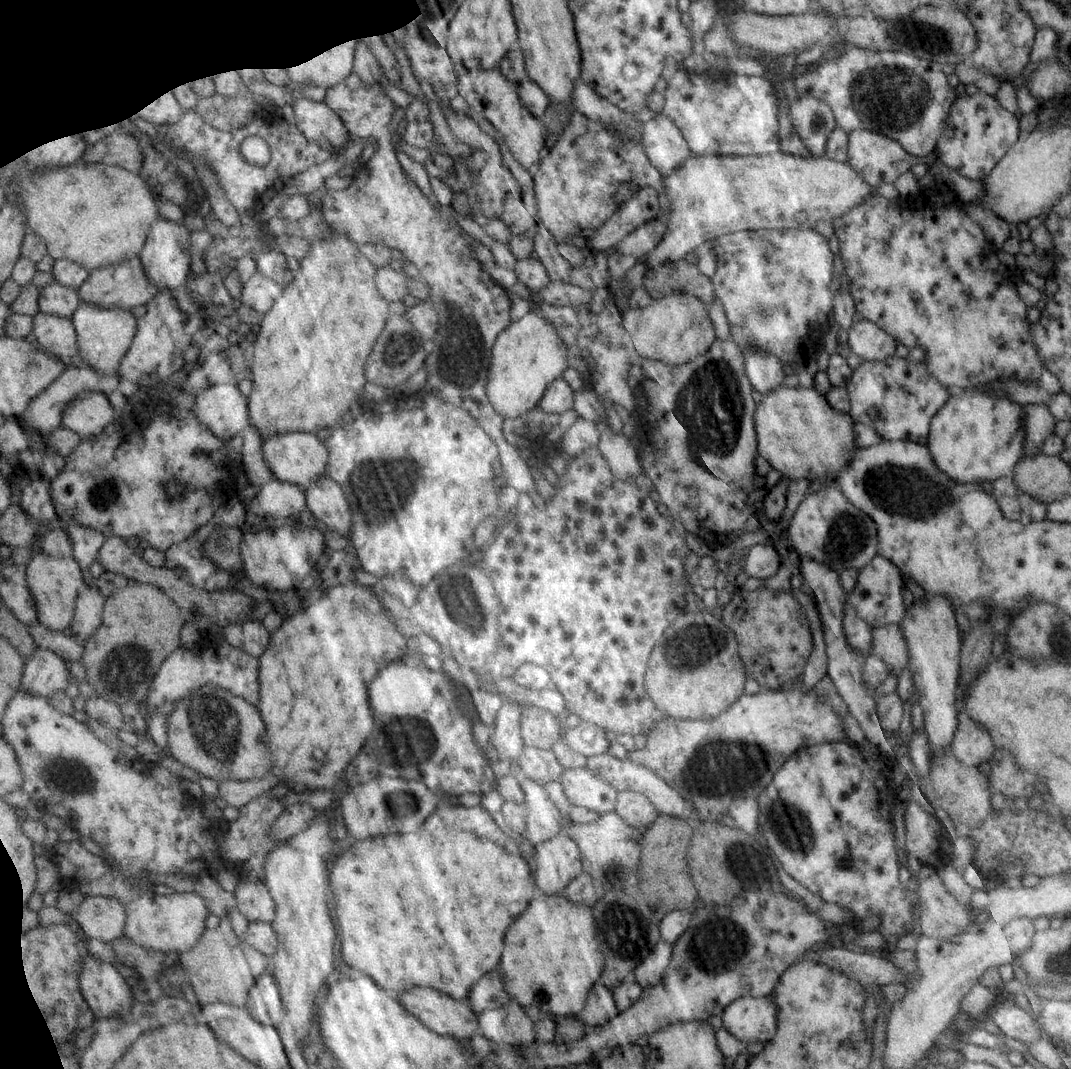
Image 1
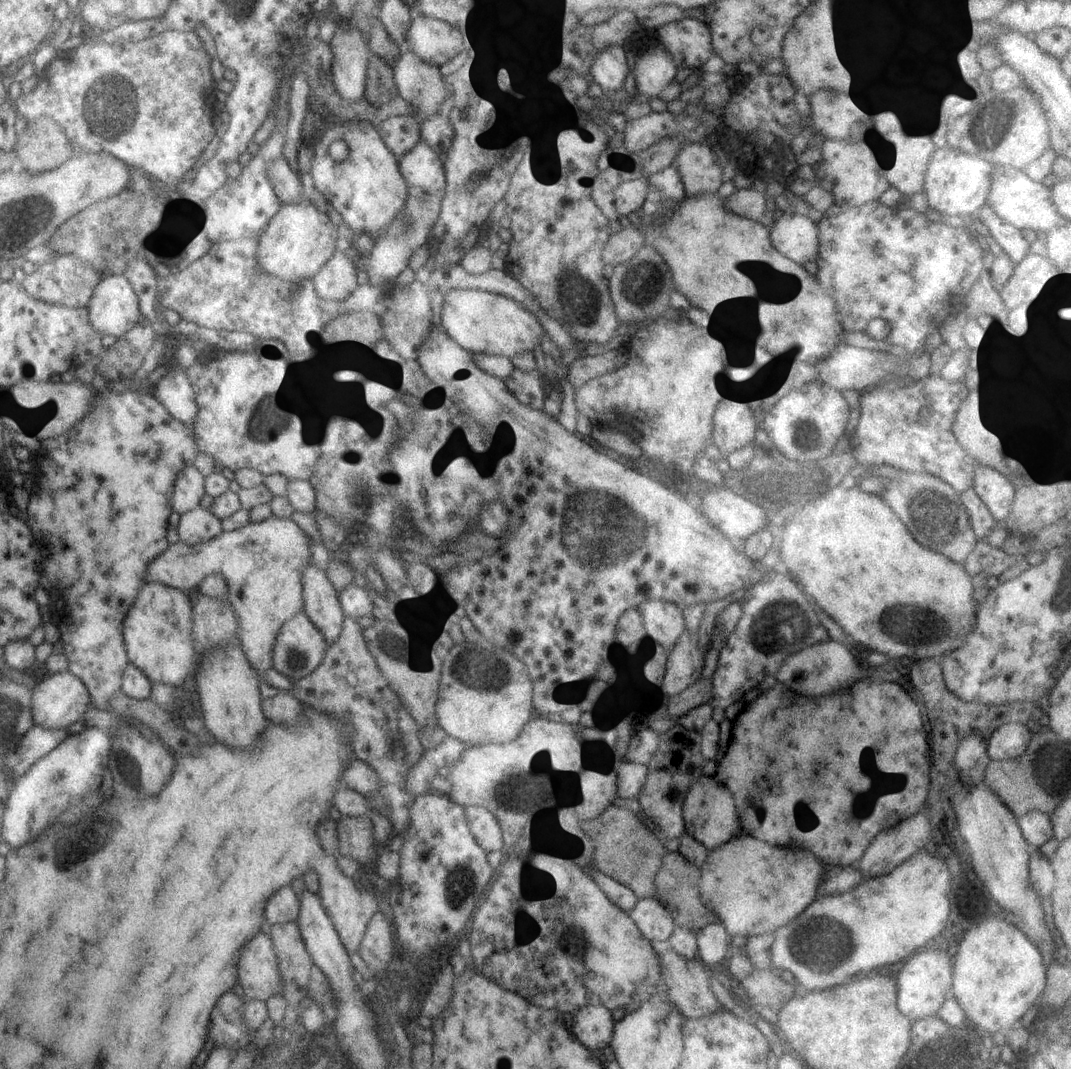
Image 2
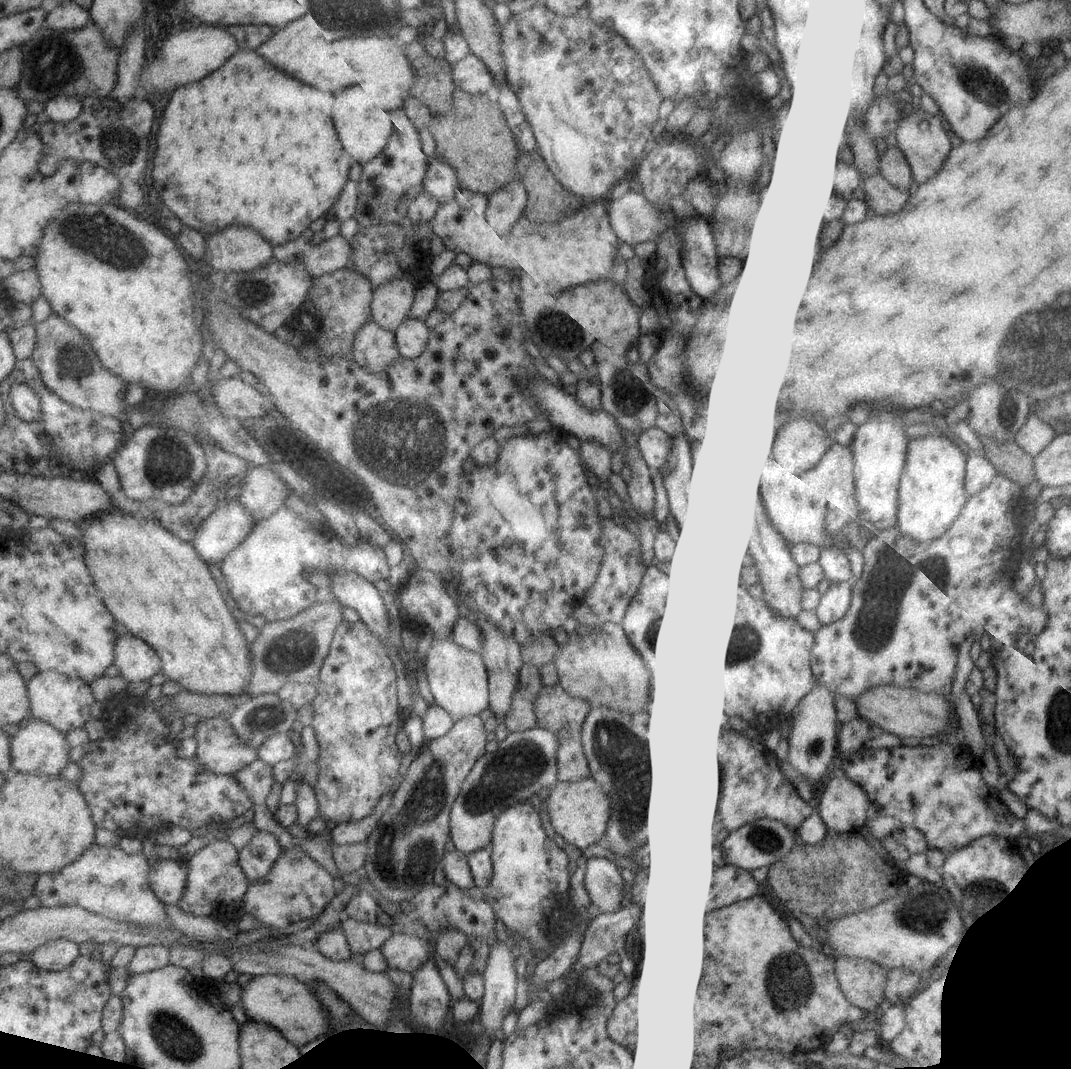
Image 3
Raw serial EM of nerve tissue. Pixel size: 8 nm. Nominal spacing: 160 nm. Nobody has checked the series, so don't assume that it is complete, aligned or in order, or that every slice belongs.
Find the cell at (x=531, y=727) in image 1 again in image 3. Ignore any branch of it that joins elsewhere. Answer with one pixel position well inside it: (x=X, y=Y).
(x=391, y=304)

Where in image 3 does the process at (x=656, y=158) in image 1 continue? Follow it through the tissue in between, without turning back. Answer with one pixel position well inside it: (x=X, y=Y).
(x=602, y=880)

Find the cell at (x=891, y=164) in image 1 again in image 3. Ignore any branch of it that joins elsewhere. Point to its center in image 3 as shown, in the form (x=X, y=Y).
(x=843, y=807)

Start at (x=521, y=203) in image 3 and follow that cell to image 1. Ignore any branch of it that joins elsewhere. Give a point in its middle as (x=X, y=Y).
(x=636, y=810)

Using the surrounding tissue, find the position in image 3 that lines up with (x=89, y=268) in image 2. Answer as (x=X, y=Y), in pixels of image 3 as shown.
(x=856, y=844)

